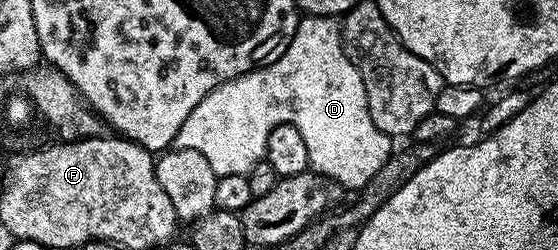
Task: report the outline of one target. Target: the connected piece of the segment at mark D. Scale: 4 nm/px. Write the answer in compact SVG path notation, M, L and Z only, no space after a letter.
M301 16L296 22L296 30L286 47L286 51L282 51L282 55L278 59L274 59L272 65L261 65L259 69L252 69L248 73L243 73L240 77L235 77L232 81L222 83L217 89L210 91L206 95L206 99L202 99L202 103L198 103L198 107L194 107L194 111L190 111L190 115L186 115L186 123L182 123L174 145L178 149L193 149L204 155L219 178L229 177L230 175L247 175L259 161L264 160L266 139L270 135L270 131L279 125L298 127L298 131L302 131L302 139L306 139L306 151L310 151L309 166L315 172L321 173L323 177L329 177L332 181L337 181L345 190L354 189L354 191L360 191L368 180L374 178L378 169L393 154L393 138L387 137L382 131L378 131L378 127L374 127L374 119L370 119L370 111L366 103L366 87L362 83L362 75L358 71L358 67L354 67L354 63L350 63L350 59L346 55L344 44L340 38L340 21L337 18Z

